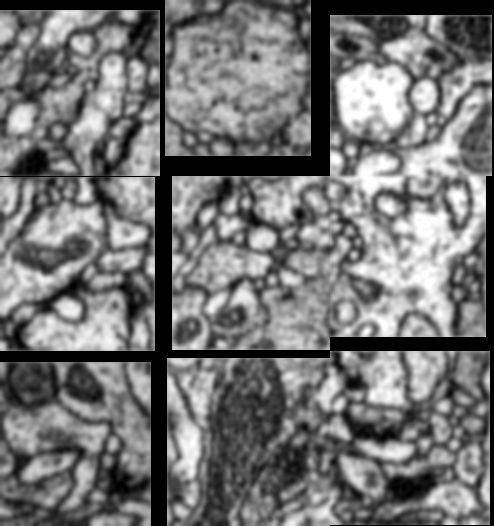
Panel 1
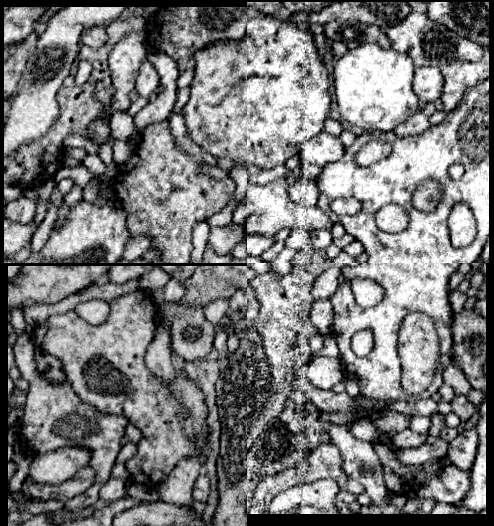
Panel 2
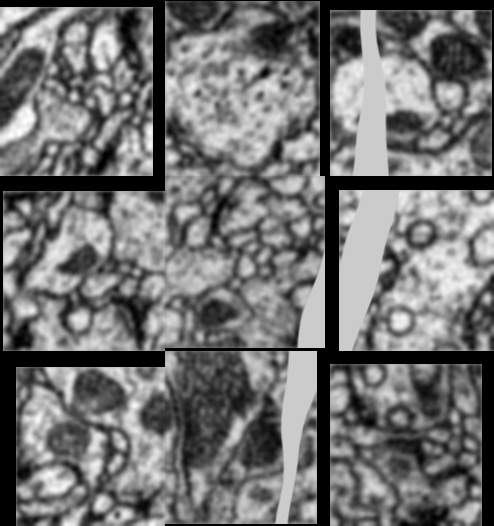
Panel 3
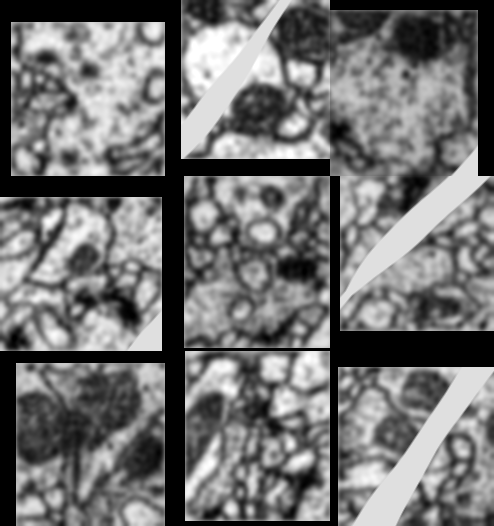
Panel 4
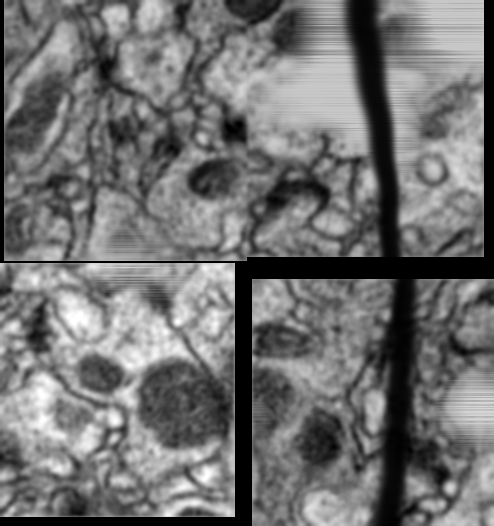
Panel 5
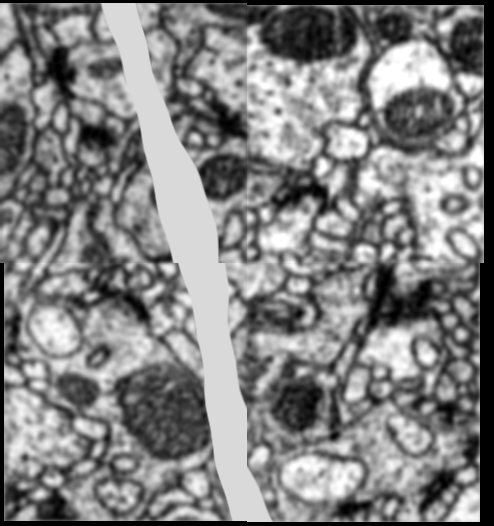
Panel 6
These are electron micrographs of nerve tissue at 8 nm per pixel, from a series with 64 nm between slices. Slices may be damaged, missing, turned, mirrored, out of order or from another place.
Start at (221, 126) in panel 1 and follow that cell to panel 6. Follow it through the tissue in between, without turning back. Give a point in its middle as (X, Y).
(282, 79)

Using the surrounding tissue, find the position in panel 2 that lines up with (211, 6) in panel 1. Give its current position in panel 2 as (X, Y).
(233, 32)

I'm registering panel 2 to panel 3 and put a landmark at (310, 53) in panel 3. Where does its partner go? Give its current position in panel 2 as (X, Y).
(319, 54)

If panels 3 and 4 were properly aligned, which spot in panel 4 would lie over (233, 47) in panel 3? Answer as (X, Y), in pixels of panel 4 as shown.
(391, 49)

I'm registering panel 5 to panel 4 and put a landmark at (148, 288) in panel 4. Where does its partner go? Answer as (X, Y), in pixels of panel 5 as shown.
(174, 270)

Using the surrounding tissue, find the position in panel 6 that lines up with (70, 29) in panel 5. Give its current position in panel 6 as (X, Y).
(25, 43)

